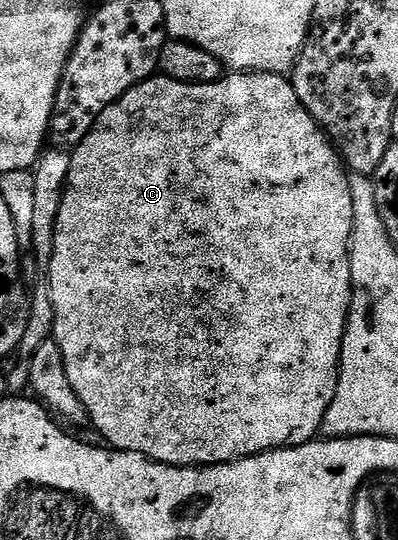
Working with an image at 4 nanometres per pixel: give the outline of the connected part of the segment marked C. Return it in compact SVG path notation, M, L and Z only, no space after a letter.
M231 72L217 82L178 82L172 78L152 76L141 84L129 88L93 124L93 128L81 140L79 145L70 151L71 167L69 168L67 186L64 188L60 212L57 214L55 239L53 240L52 262L49 264L47 286L51 290L53 304L53 320L55 321L53 340L61 348L61 356L65 360L65 372L69 376L69 384L73 392L87 409L90 425L99 429L102 441L108 447L144 454L155 462L166 466L216 466L222 462L235 462L238 458L248 458L254 454L264 454L266 450L280 450L283 446L300 446L312 441L319 434L321 424L325 420L325 412L329 412L329 404L333 404L333 396L337 392L339 379L339 357L343 347L343 337L347 331L347 317L351 311L351 233L353 232L353 196L351 195L351 178L345 169L345 163L339 157L335 143L328 138L326 132L315 123L313 116L297 100L297 92L290 81L282 74L249 74Z

